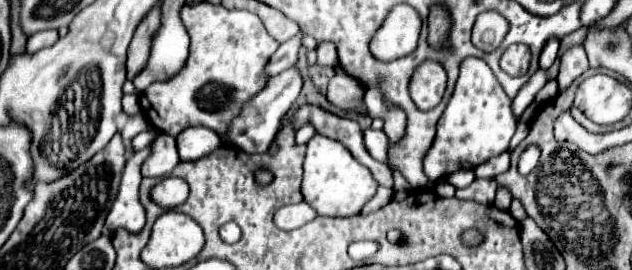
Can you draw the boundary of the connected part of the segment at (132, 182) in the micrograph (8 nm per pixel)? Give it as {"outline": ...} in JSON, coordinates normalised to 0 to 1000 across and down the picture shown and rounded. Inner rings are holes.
{"outline":[[[239,541],[214,563],[195,630],[188,726],[166,815],[163,867],[176,867],[185,844],[201,844],[207,859],[220,859],[229,830],[229,778],[220,756],[220,674],[223,674],[223,607],[239,570]]]}

